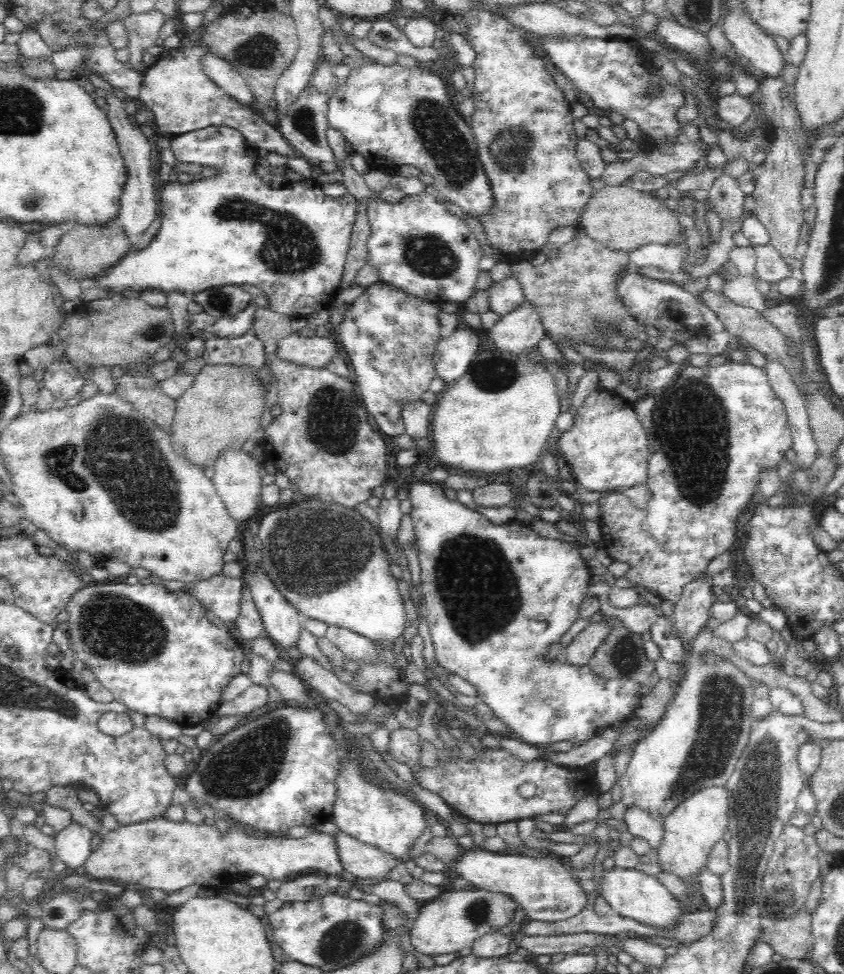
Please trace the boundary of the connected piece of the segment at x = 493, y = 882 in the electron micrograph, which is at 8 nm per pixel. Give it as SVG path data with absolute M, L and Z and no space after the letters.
M475 848L464 851L454 862L454 874L470 882L474 888L510 895L526 913L528 920L556 922L566 920L589 906L590 898L584 893L577 878L560 864L556 856L527 858L498 854Z

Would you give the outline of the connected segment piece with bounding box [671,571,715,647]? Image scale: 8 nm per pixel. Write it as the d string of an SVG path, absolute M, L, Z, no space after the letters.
M705 571L700 572L692 582L688 582L675 602L673 633L682 639L687 647L691 640L705 627L713 605L712 579Z

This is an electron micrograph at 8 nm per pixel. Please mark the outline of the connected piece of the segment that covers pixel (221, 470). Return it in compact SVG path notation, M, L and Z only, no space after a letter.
M226 449L216 461L213 486L238 530L242 530L258 510L262 489L261 467L262 462L254 459L251 454L244 453L242 449Z

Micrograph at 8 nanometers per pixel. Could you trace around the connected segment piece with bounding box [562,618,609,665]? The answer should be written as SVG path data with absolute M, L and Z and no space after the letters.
M606 618L598 624L590 624L584 627L570 640L568 646L563 649L562 657L568 665L588 665L596 648L602 644L603 638L608 634Z

